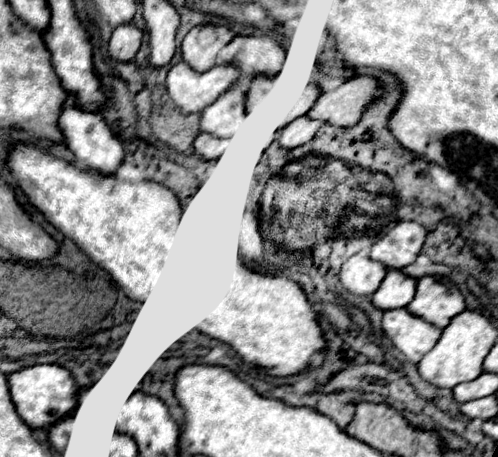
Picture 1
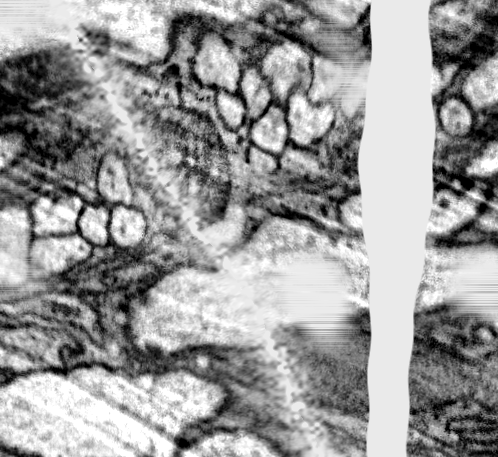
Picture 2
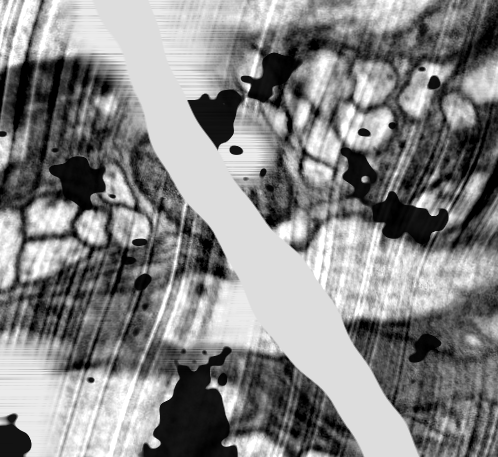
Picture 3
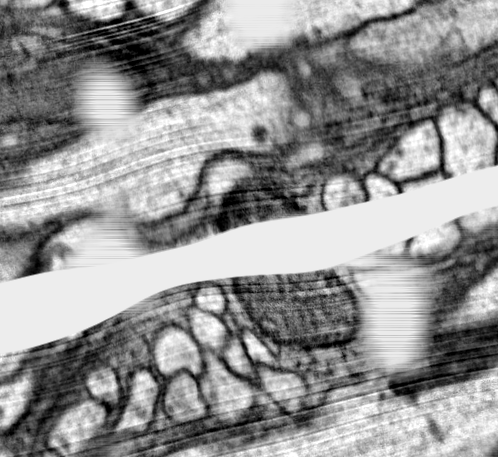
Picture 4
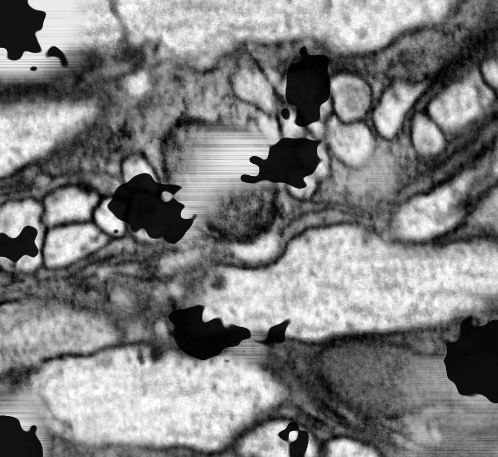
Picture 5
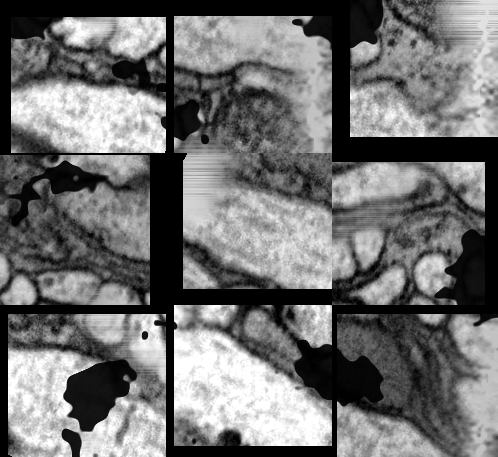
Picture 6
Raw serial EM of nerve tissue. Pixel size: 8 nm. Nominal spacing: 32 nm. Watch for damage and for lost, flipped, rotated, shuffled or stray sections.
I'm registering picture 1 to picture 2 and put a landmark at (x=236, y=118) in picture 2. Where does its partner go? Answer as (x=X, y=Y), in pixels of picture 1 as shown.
(x=285, y=138)

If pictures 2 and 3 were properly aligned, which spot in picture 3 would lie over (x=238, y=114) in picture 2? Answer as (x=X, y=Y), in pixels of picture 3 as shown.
(x=282, y=122)

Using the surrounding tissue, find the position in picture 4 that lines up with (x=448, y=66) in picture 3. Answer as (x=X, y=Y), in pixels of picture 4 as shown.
(x=122, y=431)

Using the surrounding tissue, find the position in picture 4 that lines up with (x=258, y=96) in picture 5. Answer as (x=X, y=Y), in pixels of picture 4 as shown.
(x=273, y=378)

